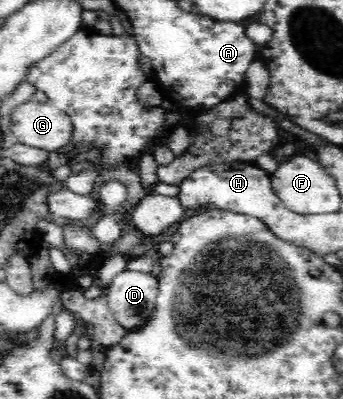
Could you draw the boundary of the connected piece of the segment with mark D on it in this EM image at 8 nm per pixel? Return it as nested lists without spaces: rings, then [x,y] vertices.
[[[125,269],[108,287],[108,307],[120,325],[139,328],[152,317],[158,292],[159,280],[152,273]]]

